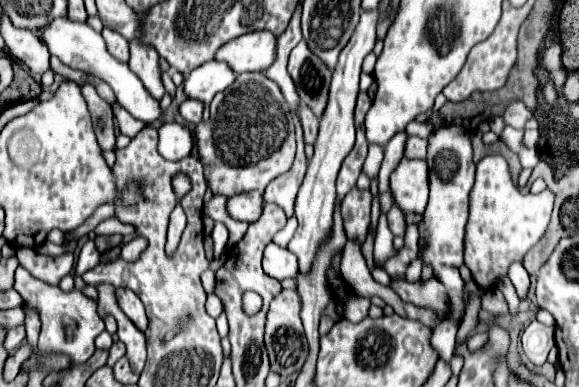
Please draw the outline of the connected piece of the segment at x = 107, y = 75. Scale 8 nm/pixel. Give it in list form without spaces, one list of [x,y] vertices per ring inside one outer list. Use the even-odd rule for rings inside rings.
[[[56,20],[56,24],[44,26],[42,30],[44,30],[44,42],[46,42],[50,54],[58,56],[70,68],[84,70],[90,76],[96,76],[96,78],[102,78],[104,82],[108,82],[110,88],[116,94],[116,100],[136,120],[142,120],[144,124],[154,124],[154,122],[158,122],[162,118],[164,110],[160,108],[160,102],[150,96],[150,92],[144,88],[144,84],[140,82],[140,78],[128,68],[126,62],[120,62],[120,60],[116,60],[114,56],[108,54],[106,46],[104,46],[102,34],[98,34],[96,30],[92,30],[88,24],[72,22],[72,20]]]

